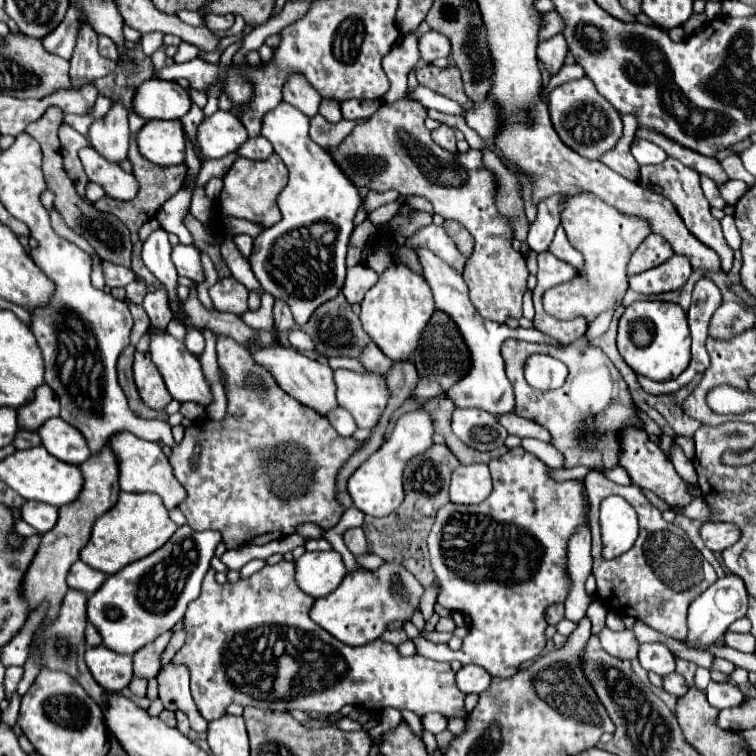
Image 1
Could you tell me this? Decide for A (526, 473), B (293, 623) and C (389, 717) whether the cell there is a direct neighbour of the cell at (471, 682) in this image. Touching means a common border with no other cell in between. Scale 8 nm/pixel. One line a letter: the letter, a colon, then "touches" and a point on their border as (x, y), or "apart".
A: touches (479, 666)
B: touches (457, 686)
C: apart

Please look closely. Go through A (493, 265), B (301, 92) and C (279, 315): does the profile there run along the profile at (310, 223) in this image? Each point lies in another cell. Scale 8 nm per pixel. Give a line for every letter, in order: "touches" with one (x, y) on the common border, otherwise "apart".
A: touches (342, 170)
B: touches (297, 109)
C: touches (289, 309)

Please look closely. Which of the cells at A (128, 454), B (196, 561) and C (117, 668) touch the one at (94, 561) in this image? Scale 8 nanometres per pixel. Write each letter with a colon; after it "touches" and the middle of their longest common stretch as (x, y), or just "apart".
A: touches (148, 492)
B: touches (145, 556)
C: apart

